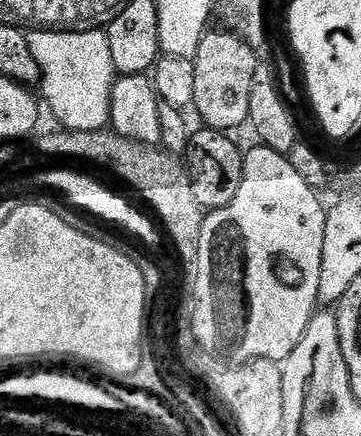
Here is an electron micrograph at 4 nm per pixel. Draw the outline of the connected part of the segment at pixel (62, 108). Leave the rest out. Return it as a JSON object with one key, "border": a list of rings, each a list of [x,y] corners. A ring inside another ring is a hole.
{"border":[[[33,29],[27,35],[30,53],[40,69],[39,89],[44,89],[44,98],[54,117],[65,130],[94,132],[109,125],[112,108],[112,87],[117,77],[114,62],[110,60],[110,42],[103,29],[99,30],[45,30]]]}

